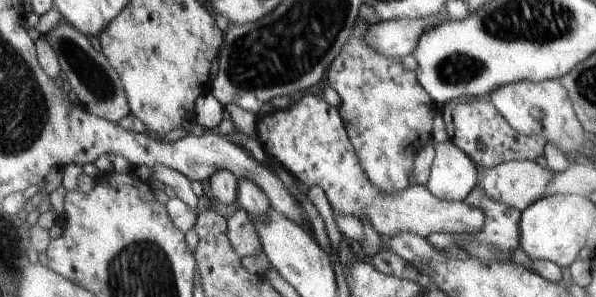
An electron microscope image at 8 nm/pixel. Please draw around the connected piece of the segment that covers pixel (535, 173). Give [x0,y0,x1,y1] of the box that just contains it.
[478,160,555,212]

